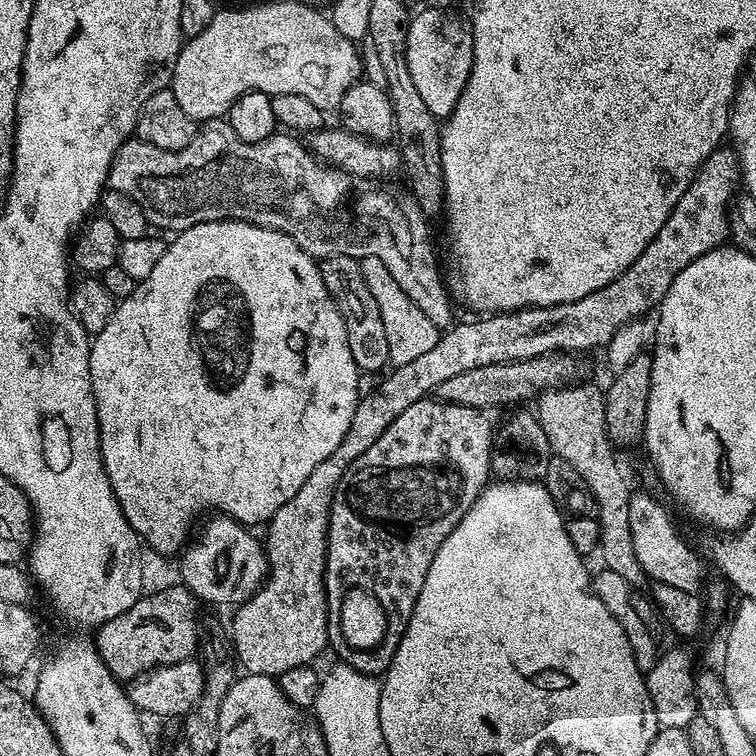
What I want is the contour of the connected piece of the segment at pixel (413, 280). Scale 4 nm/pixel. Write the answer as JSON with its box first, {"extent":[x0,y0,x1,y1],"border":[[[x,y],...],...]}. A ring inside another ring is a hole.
{"extent":[107,118,454,328],"border":[[[224,118],[203,121],[190,146],[182,150],[162,150],[145,140],[129,138],[112,160],[107,187],[134,198],[138,206],[142,206],[149,225],[153,229],[165,228],[168,234],[184,232],[190,226],[198,226],[202,222],[241,220],[275,232],[284,232],[294,238],[294,242],[298,242],[303,252],[314,258],[378,258],[382,266],[390,270],[394,282],[402,286],[410,302],[414,302],[414,306],[418,306],[418,310],[422,310],[422,314],[426,314],[426,318],[430,318],[436,328],[451,328],[454,323],[454,302],[446,282],[444,286],[444,280],[440,277],[440,264],[436,261],[432,236],[428,233],[430,220],[420,212],[412,193],[403,187],[383,188],[380,185],[383,183],[353,176],[343,168],[329,166],[311,147],[304,145],[303,148],[296,140],[299,139],[292,134],[277,134],[262,142],[242,142],[242,138],[230,130]]]}

